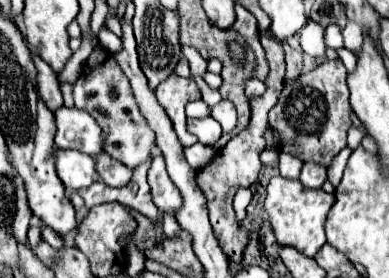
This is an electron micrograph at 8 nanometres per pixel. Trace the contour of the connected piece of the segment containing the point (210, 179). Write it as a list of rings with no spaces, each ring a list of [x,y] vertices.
[[[262,38],[262,46],[266,50],[266,60],[270,66],[270,74],[266,78],[266,92],[262,96],[250,98],[250,108],[252,108],[252,118],[246,130],[242,130],[240,134],[236,134],[212,160],[212,164],[208,164],[206,168],[198,170],[196,180],[198,186],[202,188],[202,192],[208,198],[208,210],[210,210],[210,222],[214,228],[216,238],[220,240],[222,250],[228,254],[230,260],[240,262],[242,258],[242,250],[248,242],[248,232],[242,230],[242,226],[236,222],[234,218],[234,210],[232,210],[232,200],[234,194],[240,188],[250,188],[252,184],[256,184],[258,174],[260,174],[260,152],[266,148],[264,142],[264,130],[268,128],[268,110],[276,106],[278,102],[278,94],[282,92],[284,86],[284,50],[282,44],[278,40],[270,40],[270,38]]]

